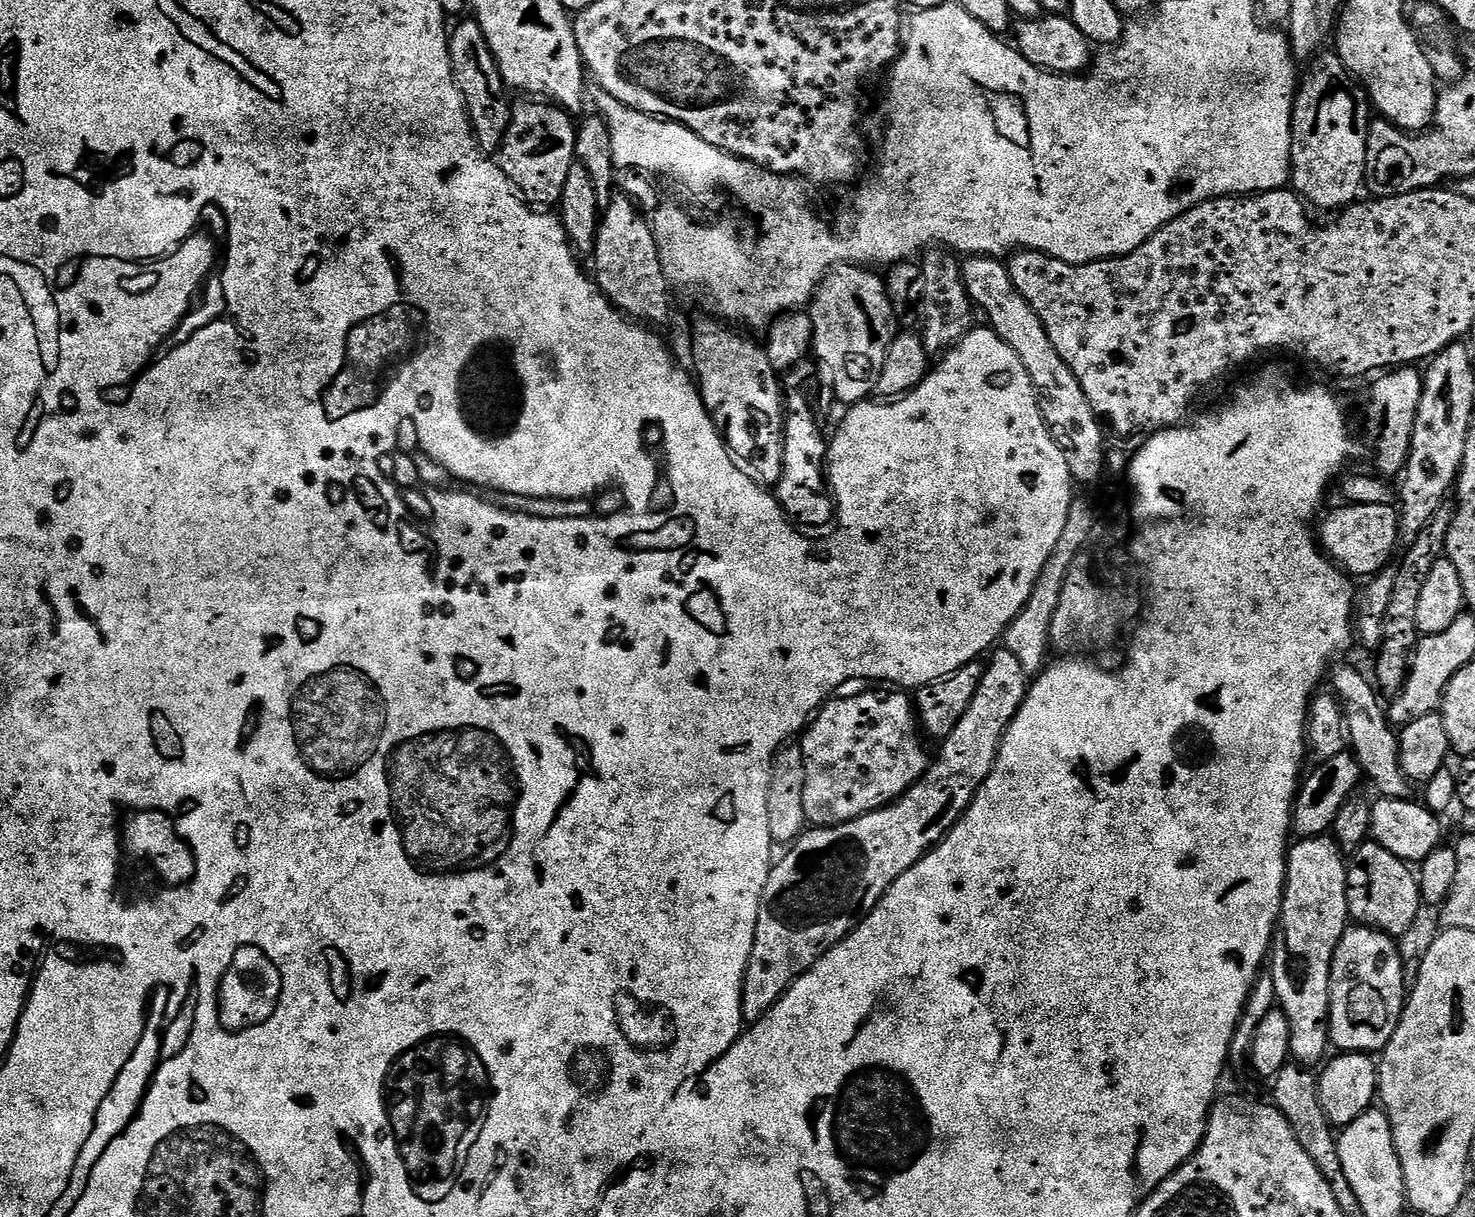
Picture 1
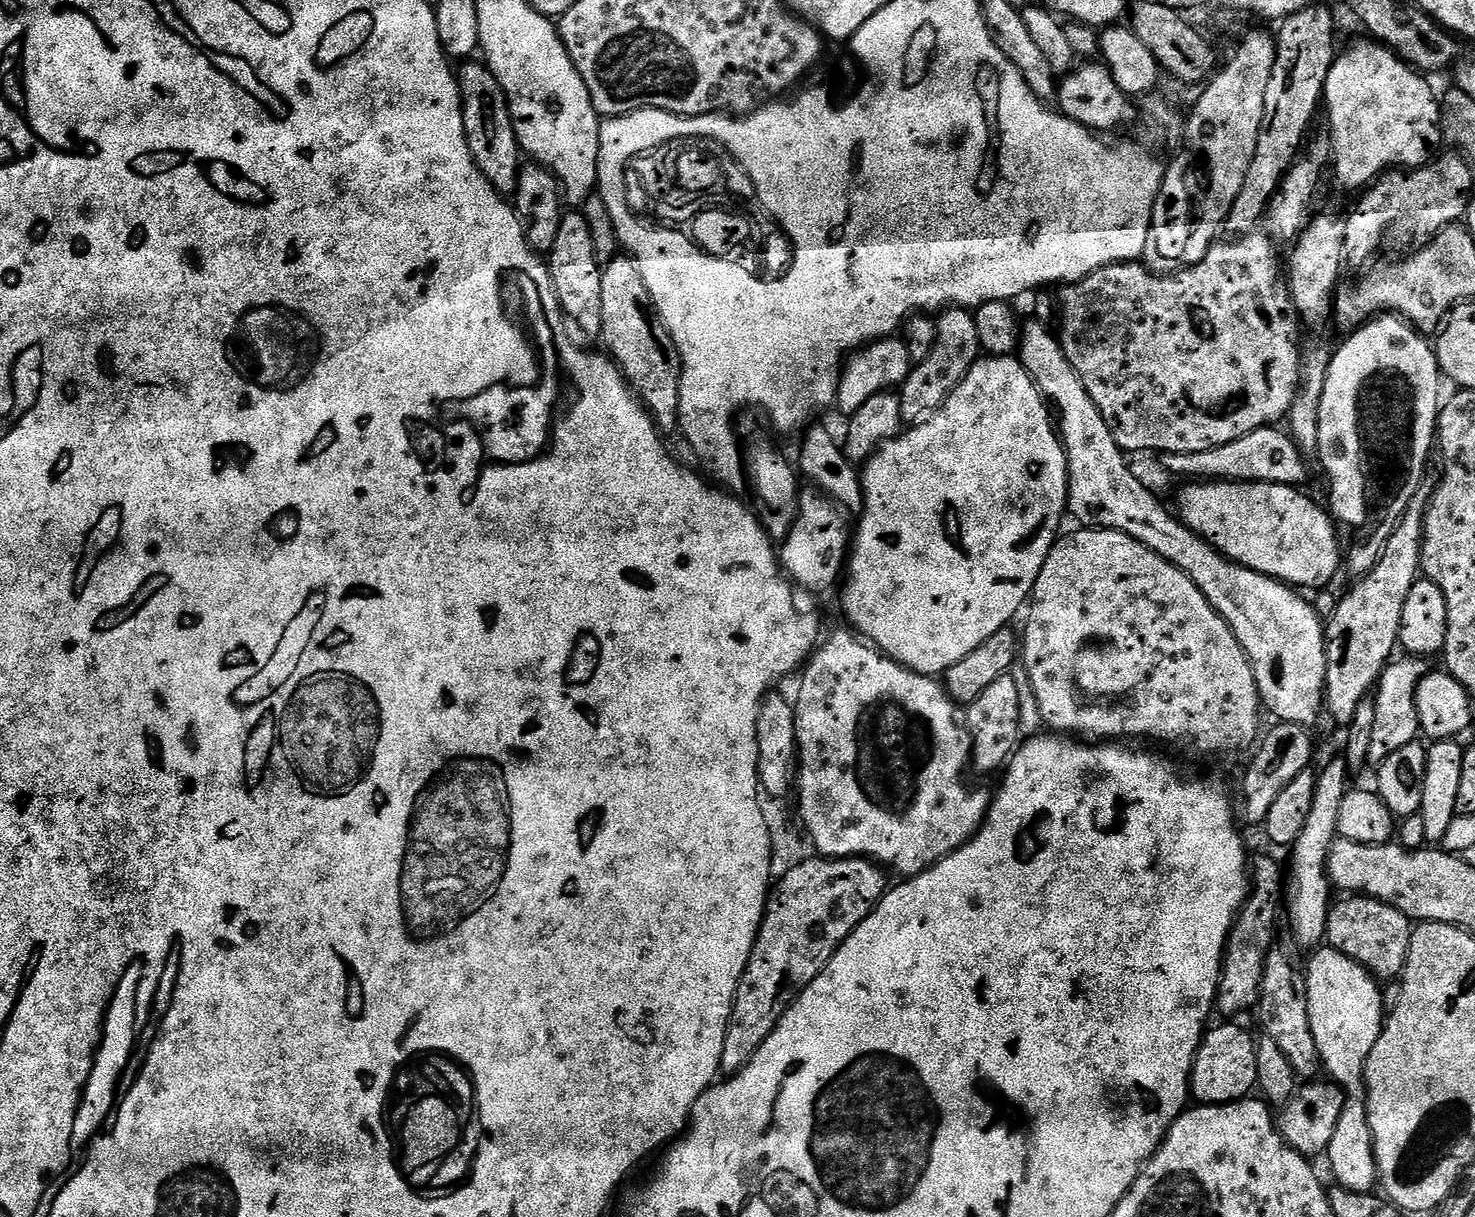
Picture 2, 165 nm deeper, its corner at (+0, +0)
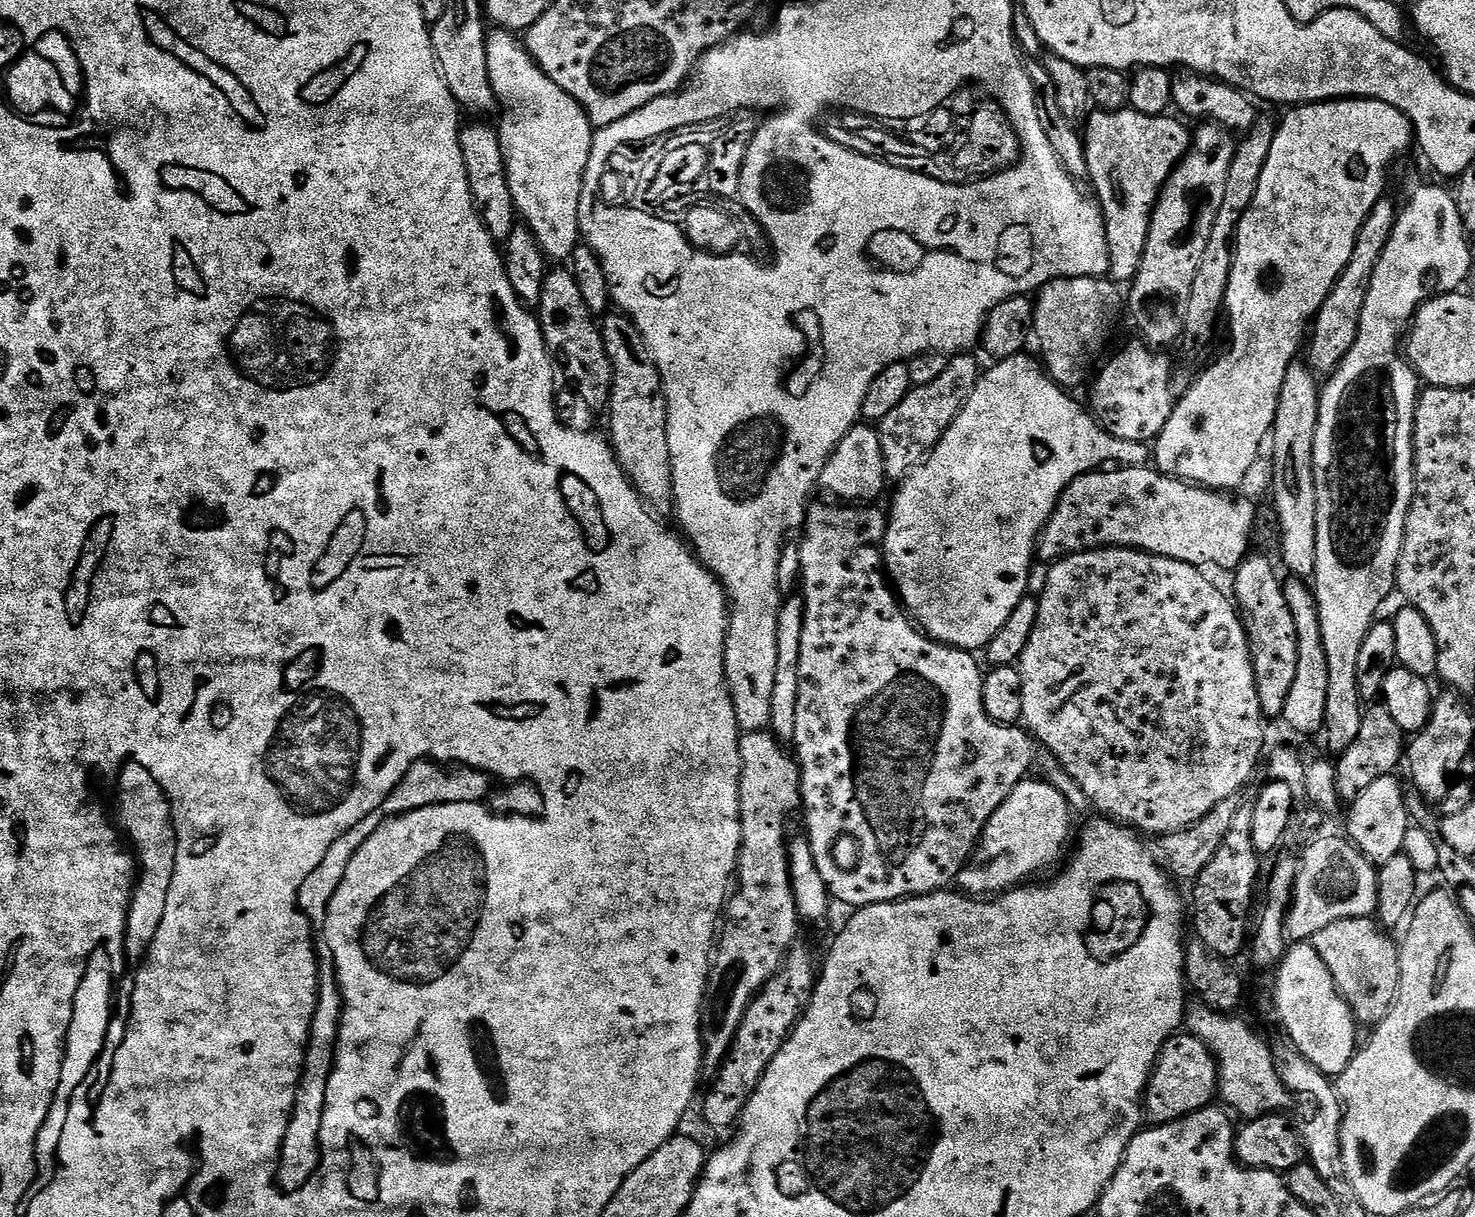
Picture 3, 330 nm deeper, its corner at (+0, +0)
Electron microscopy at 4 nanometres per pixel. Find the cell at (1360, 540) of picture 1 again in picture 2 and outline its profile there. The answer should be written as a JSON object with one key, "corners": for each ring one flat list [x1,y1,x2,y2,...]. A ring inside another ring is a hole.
{"corners":[[1188,482,1180,492,1178,515,1191,532,1236,564,1258,574,1283,580,1297,590,1324,590,1342,572,1342,544,1336,533,1338,524,1327,507,1319,508,1299,487,1291,484,1241,484,1239,482]]}

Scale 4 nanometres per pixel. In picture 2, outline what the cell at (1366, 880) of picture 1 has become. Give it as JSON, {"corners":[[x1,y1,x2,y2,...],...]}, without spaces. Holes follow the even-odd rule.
{"corners":[[1359,894,1349,895,1344,901,1333,903,1332,909,1328,912,1328,930,1326,933,1326,944,1329,948,1337,948,1342,954,1354,958,1364,965,1377,981,1392,980,1401,975,1404,971,1404,964,1408,960,1408,951,1414,931,1413,921,1409,920,1402,910,1387,904,1382,900,1375,900,1372,896,1361,896]]}

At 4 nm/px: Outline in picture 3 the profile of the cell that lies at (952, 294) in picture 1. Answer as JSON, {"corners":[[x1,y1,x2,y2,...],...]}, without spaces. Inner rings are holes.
{"corners":[[972,354,953,355,948,361,946,371,938,379,934,382,926,382,926,386,912,387,906,394,906,398,898,402,898,407,890,410,886,418,878,421,889,481,903,480,934,451,942,434,950,430,950,422,954,422,962,406,966,406,981,375,982,367,980,368,979,362,972,357]]}

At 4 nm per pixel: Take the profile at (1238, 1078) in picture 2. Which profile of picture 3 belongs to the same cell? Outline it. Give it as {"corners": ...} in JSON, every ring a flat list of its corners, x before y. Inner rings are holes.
{"corners":[[1177,1035,1164,1045,1156,1061,1143,1103,1145,1117,1153,1125,1181,1120,1192,1112,1209,1107,1217,1099,1219,1086,1220,1070,1212,1051,1194,1035]]}

